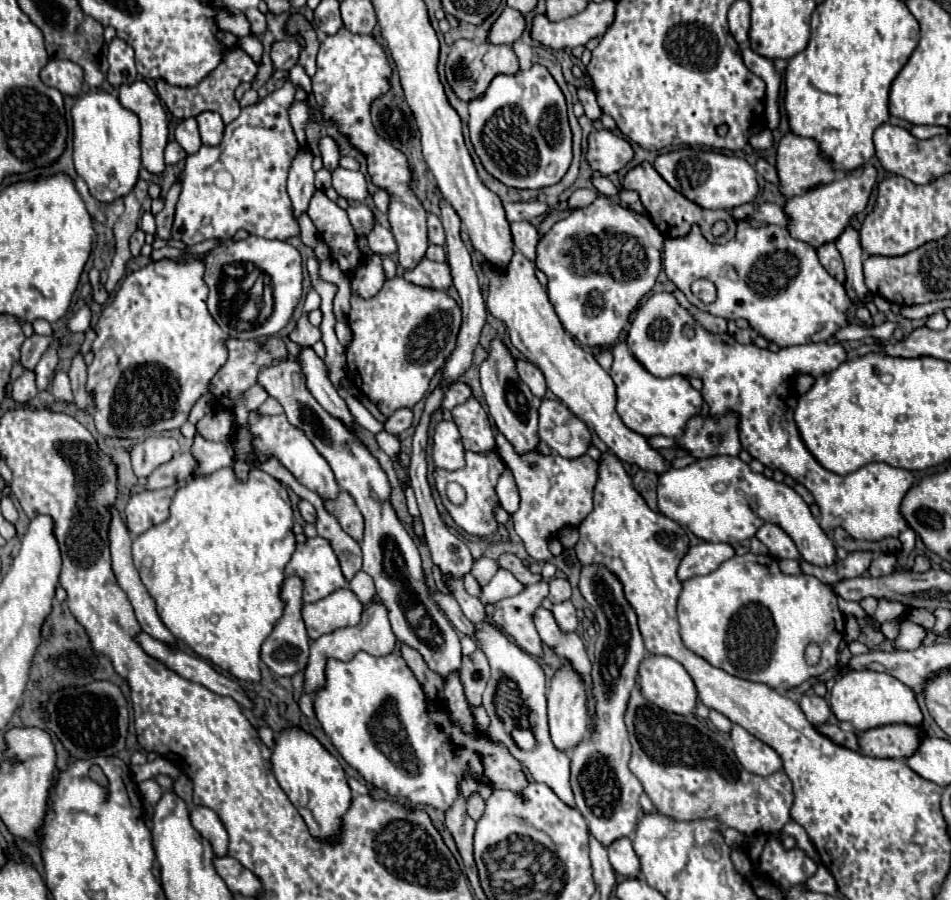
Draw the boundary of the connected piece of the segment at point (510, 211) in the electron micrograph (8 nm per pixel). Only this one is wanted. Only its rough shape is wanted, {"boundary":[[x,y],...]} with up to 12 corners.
{"boundary":[[547,202],[505,204],[507,220],[531,220],[547,212]]}

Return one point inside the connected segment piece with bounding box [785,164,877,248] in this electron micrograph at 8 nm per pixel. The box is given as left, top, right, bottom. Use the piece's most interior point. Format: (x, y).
(819, 216)

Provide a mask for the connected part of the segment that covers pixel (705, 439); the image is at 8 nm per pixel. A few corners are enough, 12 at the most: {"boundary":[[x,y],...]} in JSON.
{"boundary":[[693,416],[677,444],[695,458],[737,456],[737,416]]}

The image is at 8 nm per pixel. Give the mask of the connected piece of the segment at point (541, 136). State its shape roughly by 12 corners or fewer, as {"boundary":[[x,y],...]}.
{"boundary":[[545,66],[469,102],[483,168],[509,188],[571,164],[565,96]]}

